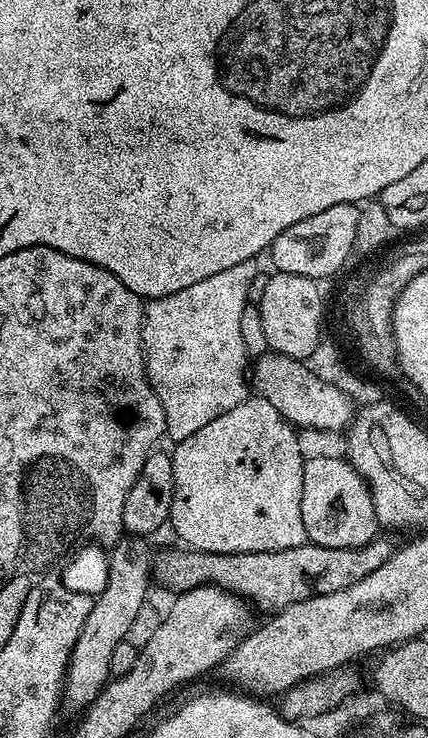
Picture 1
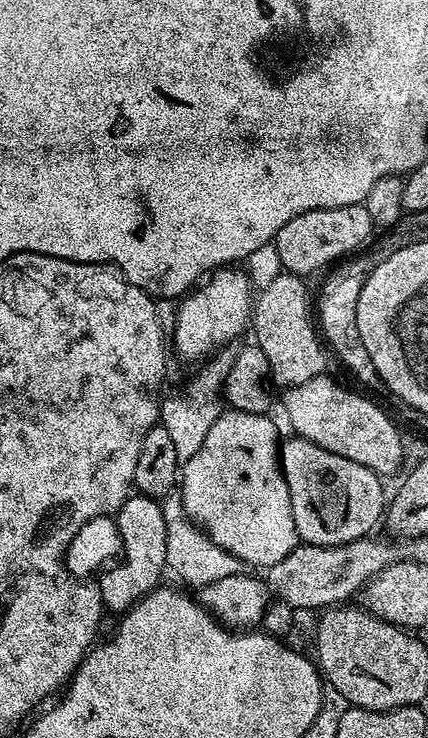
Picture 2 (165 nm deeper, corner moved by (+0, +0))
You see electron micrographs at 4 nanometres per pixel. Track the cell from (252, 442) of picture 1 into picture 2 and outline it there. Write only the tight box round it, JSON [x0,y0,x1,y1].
[178,410,300,570]

